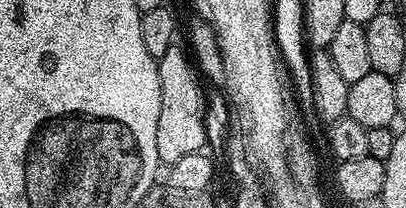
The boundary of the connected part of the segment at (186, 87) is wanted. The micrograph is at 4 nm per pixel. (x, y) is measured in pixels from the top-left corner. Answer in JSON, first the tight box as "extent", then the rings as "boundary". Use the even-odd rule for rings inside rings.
{"extent":[156,45,206,166],"boundary":[[[182,45],[168,47],[164,55],[157,58],[158,74],[160,75],[160,123],[156,123],[156,142],[159,159],[162,163],[172,166],[184,155],[203,152],[206,145],[206,101],[202,98],[202,85],[198,82],[199,70],[192,64]]]}

